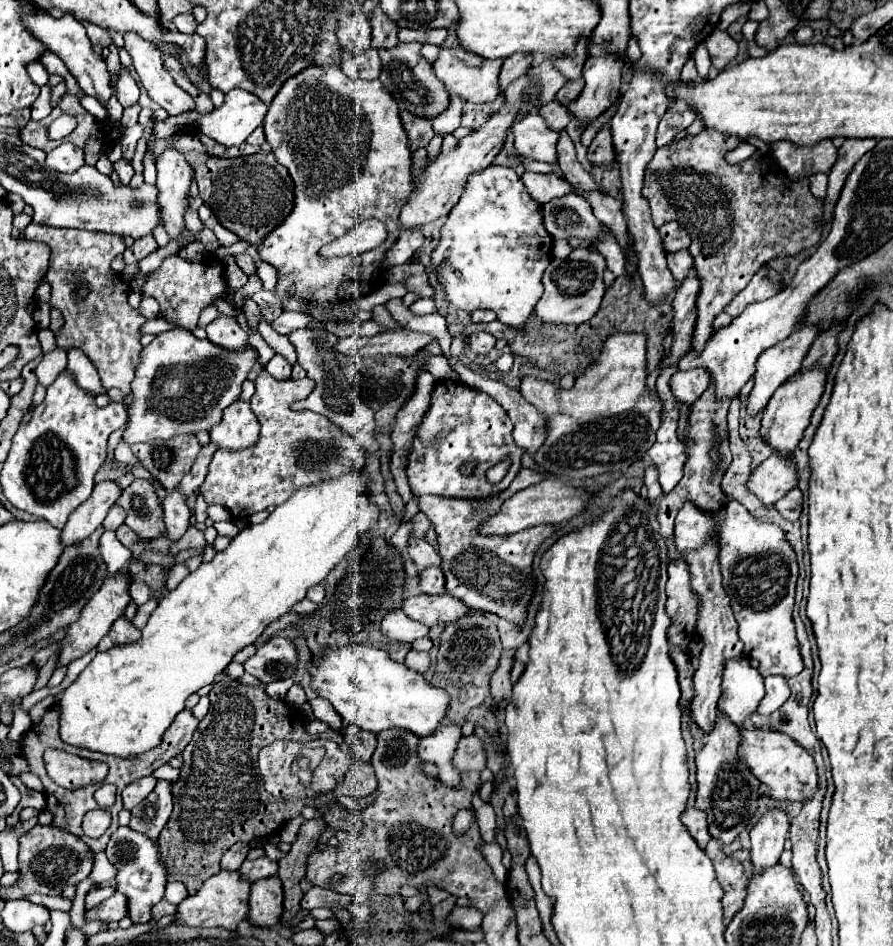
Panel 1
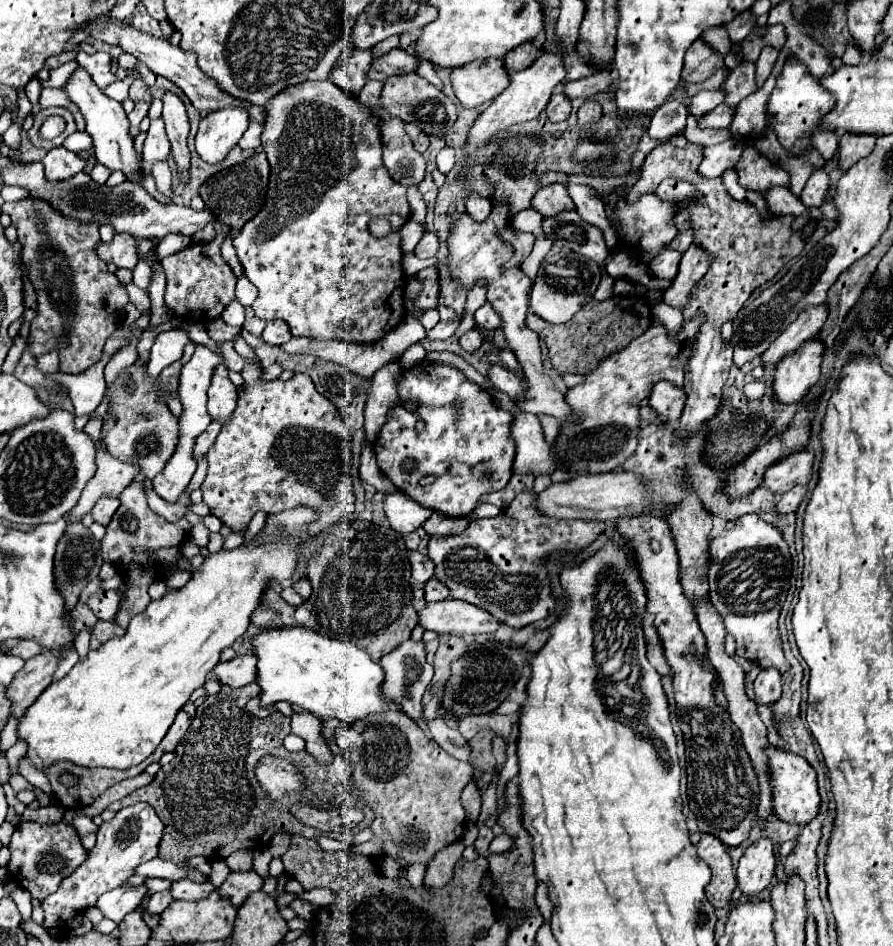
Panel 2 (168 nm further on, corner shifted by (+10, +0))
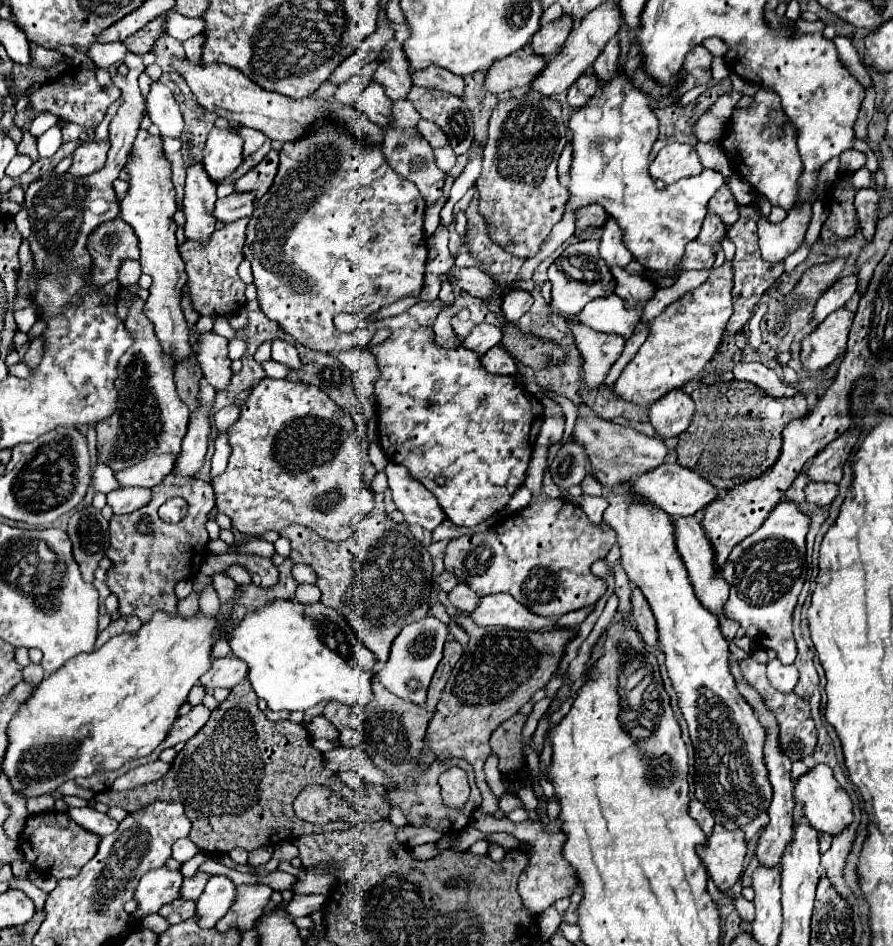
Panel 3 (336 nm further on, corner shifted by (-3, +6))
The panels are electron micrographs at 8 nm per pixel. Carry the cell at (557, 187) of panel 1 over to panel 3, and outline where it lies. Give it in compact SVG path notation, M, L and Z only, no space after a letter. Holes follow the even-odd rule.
M589 205L577 211L577 229L575 235L581 237L581 233L585 233L585 229L589 227L603 227L607 221L607 213L605 209L601 209L601 205Z

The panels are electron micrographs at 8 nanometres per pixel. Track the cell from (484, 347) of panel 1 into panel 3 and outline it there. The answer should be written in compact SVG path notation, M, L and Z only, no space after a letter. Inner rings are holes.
M489 323L475 325L473 331L463 339L463 347L475 351L477 355L485 355L491 347L499 345L501 341L501 329Z

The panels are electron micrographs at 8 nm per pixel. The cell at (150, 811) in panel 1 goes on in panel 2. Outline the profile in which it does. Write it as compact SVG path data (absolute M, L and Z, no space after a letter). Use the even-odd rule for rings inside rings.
M136 803L136 805L124 807L116 813L116 817L112 821L102 823L100 831L98 831L98 841L96 841L94 849L88 853L88 859L70 877L66 877L52 895L48 895L42 901L44 927L46 929L64 927L64 923L68 923L68 919L72 919L74 915L96 905L96 901L102 893L124 885L124 881L134 873L134 869L140 863L156 857L162 829L164 829L164 825L150 803Z

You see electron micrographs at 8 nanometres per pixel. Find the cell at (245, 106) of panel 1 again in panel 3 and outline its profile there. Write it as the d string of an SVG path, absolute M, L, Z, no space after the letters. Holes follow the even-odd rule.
M213 127L213 131L207 137L201 163L205 165L205 173L213 177L215 185L219 185L225 177L229 177L243 161L241 157L243 147L235 129L237 127L229 129Z

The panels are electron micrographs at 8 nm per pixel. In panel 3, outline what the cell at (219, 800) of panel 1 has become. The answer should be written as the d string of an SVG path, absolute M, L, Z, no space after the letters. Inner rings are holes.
M245 679L211 713L205 727L185 743L165 777L131 791L117 793L109 789L95 799L109 807L123 807L127 813L135 813L155 801L179 801L193 823L189 835L193 843L205 853L229 853L235 847L253 851L265 845L279 845L285 839L293 841L305 833L345 829L345 823L313 825L295 815L293 801L311 783L325 785L347 801L357 799L357 793L323 765L323 757L311 745L303 725L289 719L273 723L265 717L257 707L257 695Z

